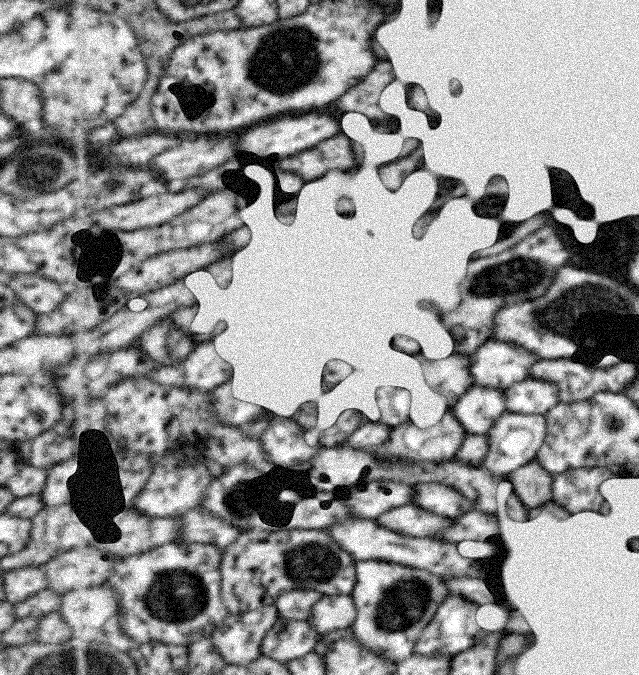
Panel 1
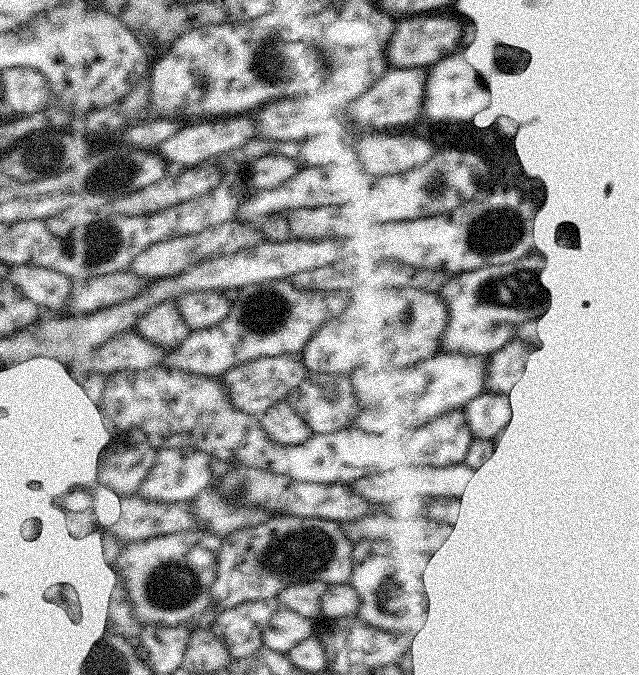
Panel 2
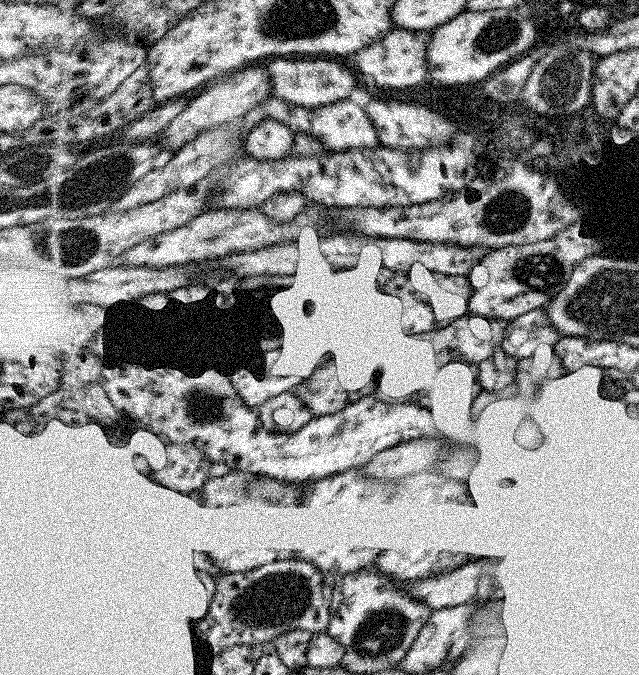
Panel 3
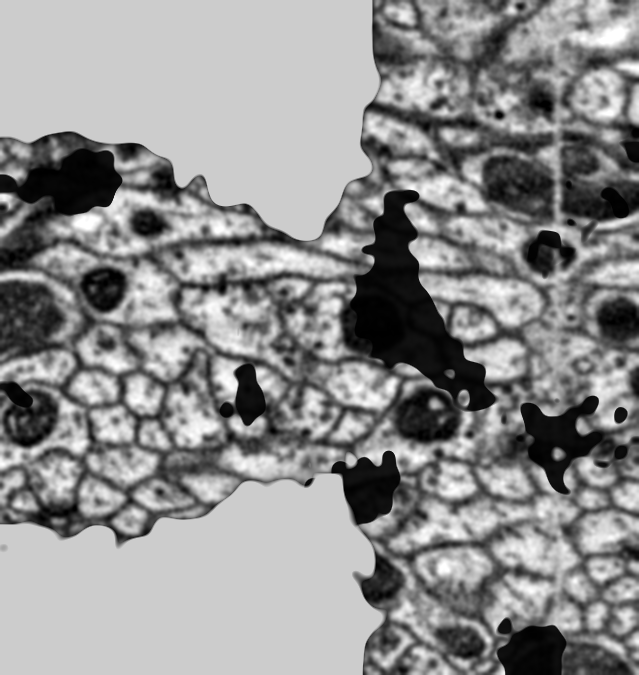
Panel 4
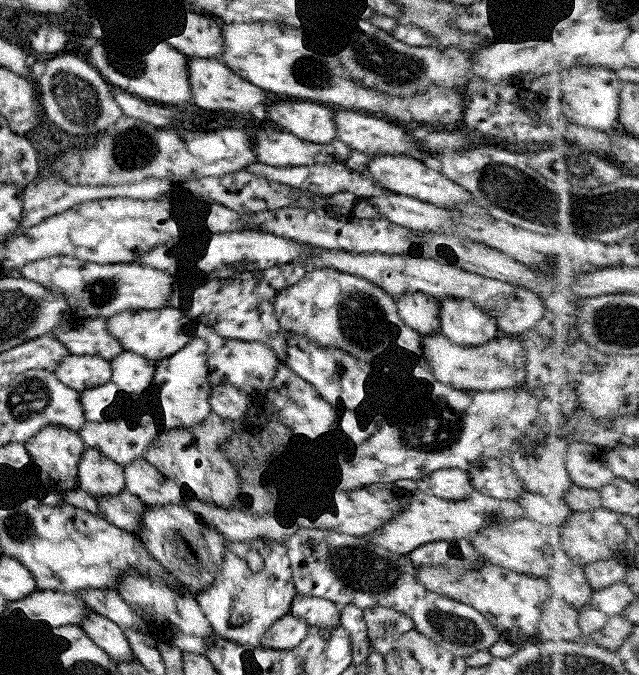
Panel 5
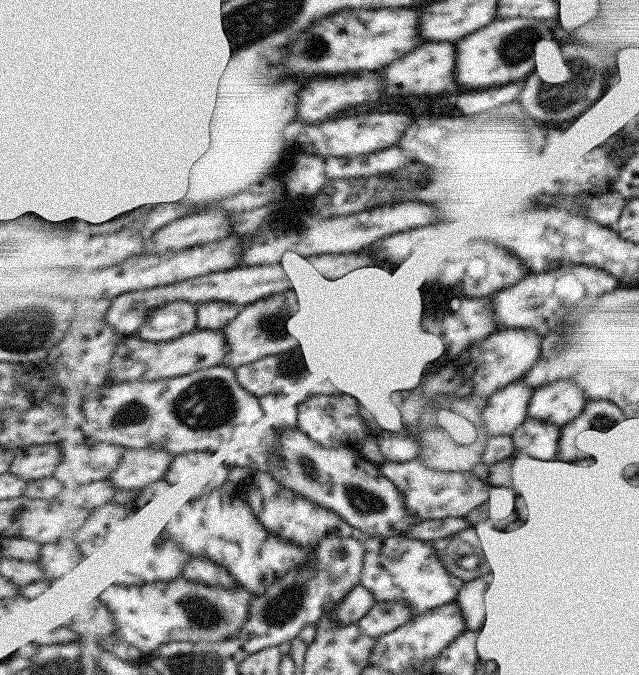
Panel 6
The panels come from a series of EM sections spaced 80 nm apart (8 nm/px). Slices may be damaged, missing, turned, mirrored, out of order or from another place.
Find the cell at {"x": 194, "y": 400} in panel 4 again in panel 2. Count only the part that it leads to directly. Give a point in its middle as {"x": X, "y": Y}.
{"x": 444, "y": 442}

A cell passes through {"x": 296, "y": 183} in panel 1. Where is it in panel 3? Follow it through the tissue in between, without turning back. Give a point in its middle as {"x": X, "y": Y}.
{"x": 271, "y": 140}

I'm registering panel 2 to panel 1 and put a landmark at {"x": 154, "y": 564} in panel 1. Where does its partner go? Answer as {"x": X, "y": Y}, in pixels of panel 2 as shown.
{"x": 151, "y": 554}

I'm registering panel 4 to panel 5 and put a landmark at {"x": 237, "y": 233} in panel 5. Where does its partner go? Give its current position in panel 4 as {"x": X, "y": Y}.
{"x": 228, "y": 238}

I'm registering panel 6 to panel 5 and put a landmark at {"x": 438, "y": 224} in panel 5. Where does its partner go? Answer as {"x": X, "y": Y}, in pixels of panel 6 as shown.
{"x": 191, "y": 238}

